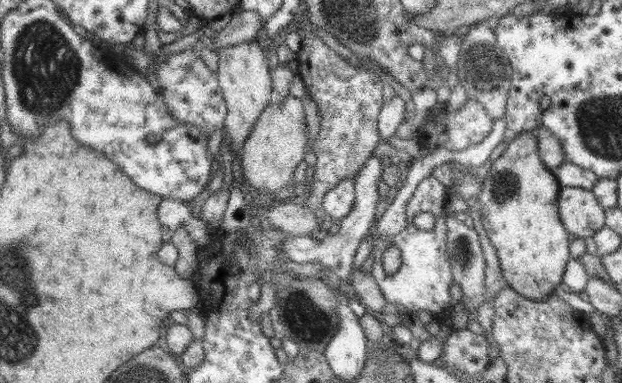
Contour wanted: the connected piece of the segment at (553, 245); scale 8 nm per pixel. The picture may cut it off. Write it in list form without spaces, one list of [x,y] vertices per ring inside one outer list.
[[[524,130],[510,141],[482,183],[476,216],[478,227],[494,246],[507,285],[522,298],[544,302],[563,281],[571,255],[570,234],[558,214],[561,186],[540,160],[538,146],[532,130]]]

